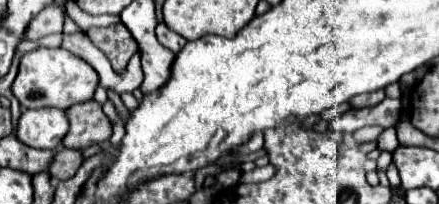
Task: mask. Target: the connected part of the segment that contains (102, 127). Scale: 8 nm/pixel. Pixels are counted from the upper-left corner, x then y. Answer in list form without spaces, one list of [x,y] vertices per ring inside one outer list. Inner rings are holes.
[[[95,101],[69,107],[67,119],[69,119],[69,133],[63,139],[63,147],[69,149],[83,151],[85,147],[107,141],[113,133],[107,115],[103,113],[101,105]]]

